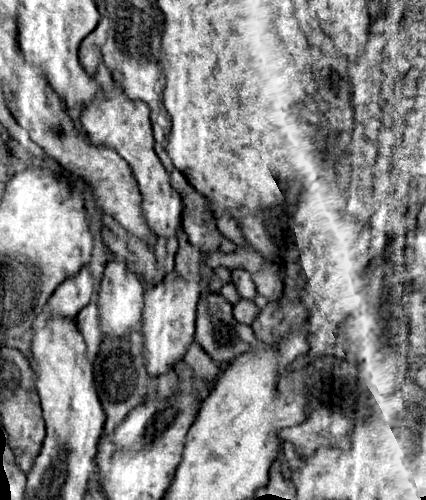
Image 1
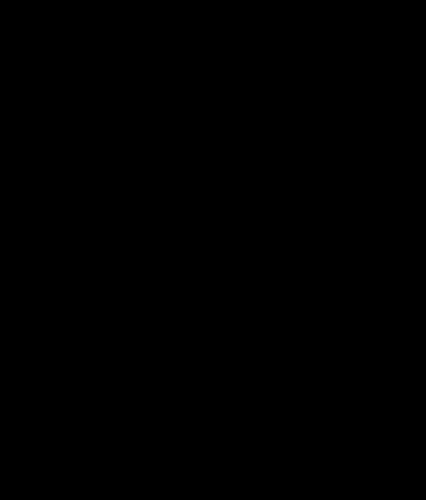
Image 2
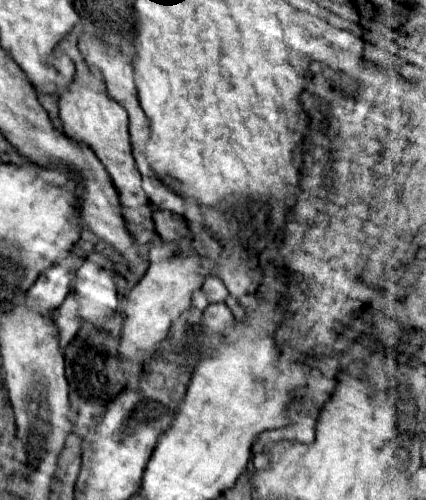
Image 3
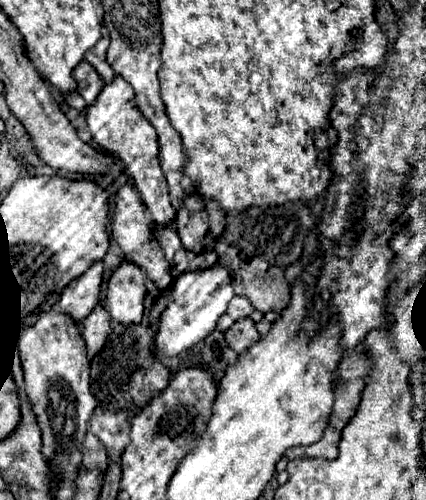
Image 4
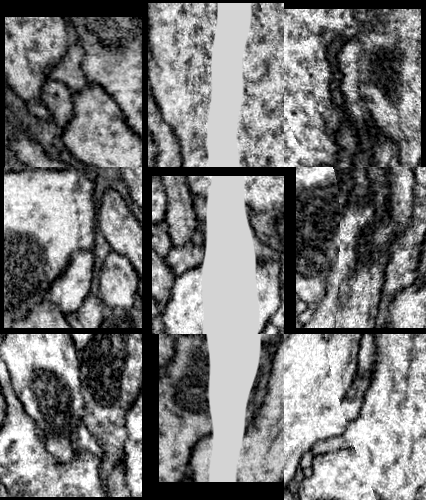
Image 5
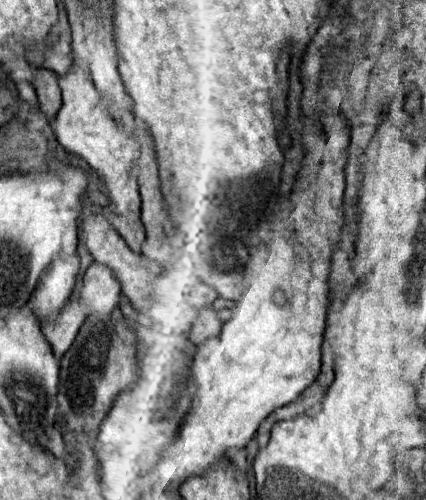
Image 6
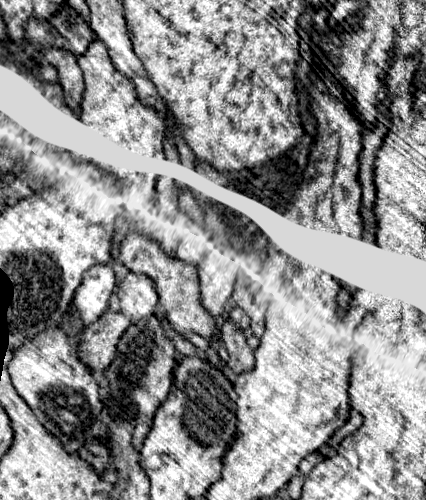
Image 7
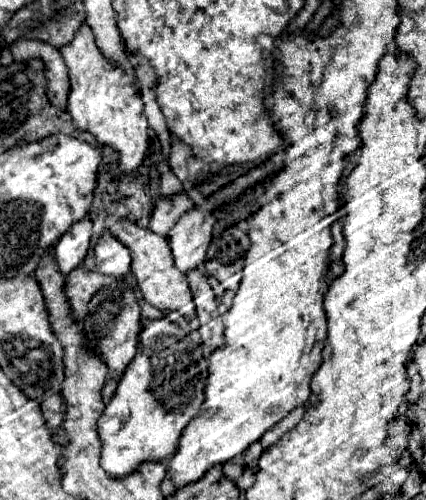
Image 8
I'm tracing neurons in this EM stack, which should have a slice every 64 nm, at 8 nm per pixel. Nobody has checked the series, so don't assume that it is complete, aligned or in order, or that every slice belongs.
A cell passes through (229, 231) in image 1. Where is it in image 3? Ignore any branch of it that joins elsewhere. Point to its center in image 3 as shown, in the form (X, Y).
(193, 215)

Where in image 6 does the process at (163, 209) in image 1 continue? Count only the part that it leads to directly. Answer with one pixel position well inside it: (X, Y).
(84, 127)

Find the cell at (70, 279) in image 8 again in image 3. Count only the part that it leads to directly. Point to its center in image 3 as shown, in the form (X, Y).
(68, 318)

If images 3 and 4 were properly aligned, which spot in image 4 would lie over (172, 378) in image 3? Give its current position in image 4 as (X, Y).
(197, 394)

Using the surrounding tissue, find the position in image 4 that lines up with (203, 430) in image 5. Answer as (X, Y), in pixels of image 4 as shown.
(186, 451)

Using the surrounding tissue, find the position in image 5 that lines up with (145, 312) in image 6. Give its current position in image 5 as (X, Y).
(170, 312)

